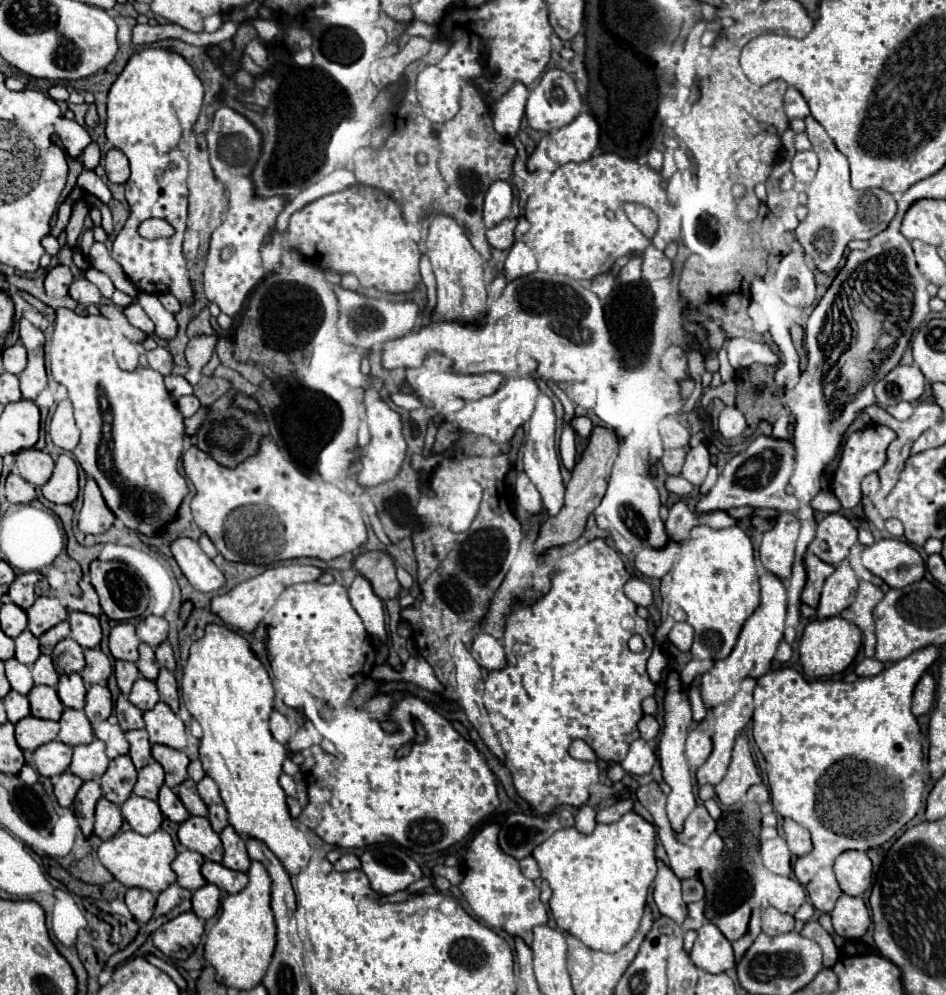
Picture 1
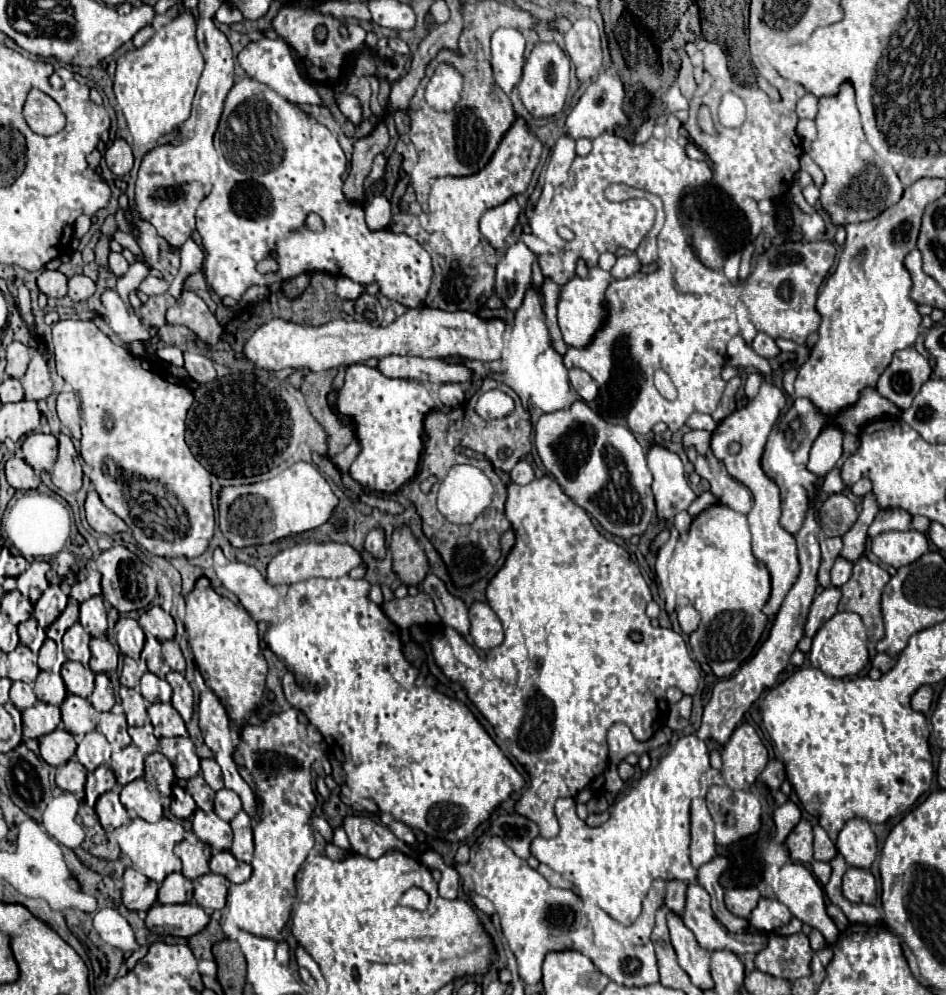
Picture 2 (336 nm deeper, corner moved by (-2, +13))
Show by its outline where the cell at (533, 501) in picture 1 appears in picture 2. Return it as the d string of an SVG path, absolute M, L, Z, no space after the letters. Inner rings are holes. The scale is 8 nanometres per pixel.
M518 461L516 467L510 471L510 477L512 477L512 481L518 483L518 485L528 485L530 481L536 479L534 469L532 469L526 461Z

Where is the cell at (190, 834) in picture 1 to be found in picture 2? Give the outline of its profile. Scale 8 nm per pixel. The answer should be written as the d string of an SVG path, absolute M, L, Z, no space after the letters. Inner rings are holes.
M196 809L192 815L192 831L214 851L228 851L232 845L230 823L222 821L216 813L204 813L202 809Z

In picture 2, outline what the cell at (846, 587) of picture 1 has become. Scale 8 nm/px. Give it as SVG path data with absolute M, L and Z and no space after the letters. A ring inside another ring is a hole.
M826 587L826 589L812 601L804 635L814 637L814 633L822 627L822 623L826 623L826 621L838 611L838 601L840 601L840 597L842 597L842 591L840 591L838 587Z

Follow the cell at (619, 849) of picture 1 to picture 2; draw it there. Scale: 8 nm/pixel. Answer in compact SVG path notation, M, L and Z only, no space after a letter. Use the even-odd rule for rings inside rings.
M696 735L680 737L674 749L658 763L654 771L638 781L638 785L626 793L616 805L610 807L610 819L600 827L586 825L576 813L576 802L573 798L559 798L555 802L556 816L560 816L560 835L552 839L536 837L532 841L532 855L560 873L576 887L576 895L584 903L594 903L606 911L614 921L622 925L632 925L642 911L642 901L654 881L654 875L664 879L680 879L686 883L696 881L696 869L690 867L688 845L690 845L690 797L706 797L710 785L724 785L720 771L710 767L708 745Z

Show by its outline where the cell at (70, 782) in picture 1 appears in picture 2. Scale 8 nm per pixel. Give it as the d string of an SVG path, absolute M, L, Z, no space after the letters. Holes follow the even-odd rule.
M70 759L68 763L56 767L56 785L62 791L78 793L84 789L84 783L86 783L86 771L82 769L82 765L78 765L76 759Z

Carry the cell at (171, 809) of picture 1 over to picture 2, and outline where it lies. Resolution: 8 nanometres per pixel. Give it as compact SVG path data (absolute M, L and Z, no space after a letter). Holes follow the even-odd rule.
M174 785L170 799L172 799L170 811L172 811L178 819L188 819L188 817L192 817L194 809L196 809L196 803L194 803L194 799L192 799L180 785Z

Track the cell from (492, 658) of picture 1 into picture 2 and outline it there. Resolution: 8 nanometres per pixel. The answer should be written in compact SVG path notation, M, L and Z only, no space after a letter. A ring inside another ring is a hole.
M474 603L470 607L470 637L474 645L484 651L498 647L504 639L502 625L486 603Z

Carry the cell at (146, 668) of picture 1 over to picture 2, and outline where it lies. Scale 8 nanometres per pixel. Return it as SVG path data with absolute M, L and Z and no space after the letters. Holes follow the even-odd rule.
M148 637L146 645L144 645L144 651L142 651L142 657L148 665L148 671L152 671L154 675L158 677L166 677L166 673L170 671L170 667L166 665L162 653L160 653L160 643L154 639L154 637Z

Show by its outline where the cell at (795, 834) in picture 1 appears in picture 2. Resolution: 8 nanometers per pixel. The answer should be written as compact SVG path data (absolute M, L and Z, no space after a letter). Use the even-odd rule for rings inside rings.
M814 825L814 859L830 861L836 855L836 847L820 825Z

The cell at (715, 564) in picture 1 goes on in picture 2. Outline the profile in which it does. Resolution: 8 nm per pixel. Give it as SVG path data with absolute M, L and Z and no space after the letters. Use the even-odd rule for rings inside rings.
M716 503L698 515L690 525L690 535L682 547L682 579L684 595L690 599L694 609L700 613L700 627L690 635L690 647L700 663L708 663L718 677L728 677L744 661L754 655L754 649L766 627L766 615L762 613L764 603L770 597L770 573L750 549L750 529L746 515Z

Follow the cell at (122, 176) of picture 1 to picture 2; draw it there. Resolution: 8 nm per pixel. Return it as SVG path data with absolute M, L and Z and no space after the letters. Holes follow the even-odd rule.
M116 139L112 143L112 147L106 151L104 159L106 159L106 165L110 167L110 171L118 177L126 175L132 169L132 149L124 139Z

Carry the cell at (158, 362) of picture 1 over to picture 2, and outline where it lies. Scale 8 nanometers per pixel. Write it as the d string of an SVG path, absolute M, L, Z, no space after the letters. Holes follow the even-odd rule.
M184 351L184 367L186 367L188 375L198 383L208 383L216 377L212 361L204 355L198 355L198 353Z

